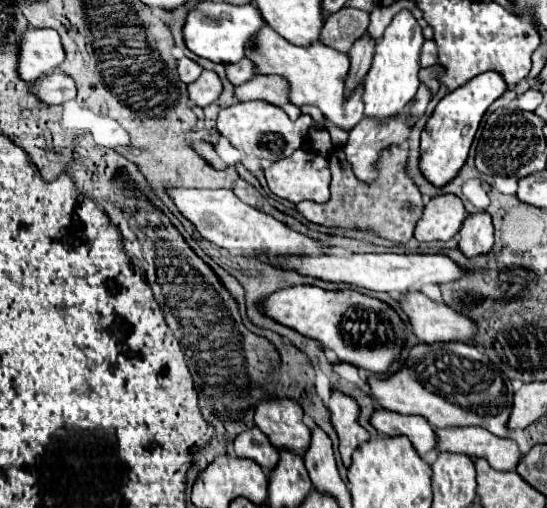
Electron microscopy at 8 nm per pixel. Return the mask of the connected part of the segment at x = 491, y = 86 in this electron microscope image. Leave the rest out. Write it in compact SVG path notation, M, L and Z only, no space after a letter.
M483 73L475 77L475 81L469 81L467 85L463 85L463 89L455 89L447 93L437 103L435 111L427 119L427 125L421 133L421 145L419 145L421 149L419 169L431 185L445 187L449 181L453 181L459 175L461 167L467 161L467 155L483 113L497 97L505 93L505 89L507 85L503 85L503 79L499 77L499 73Z

